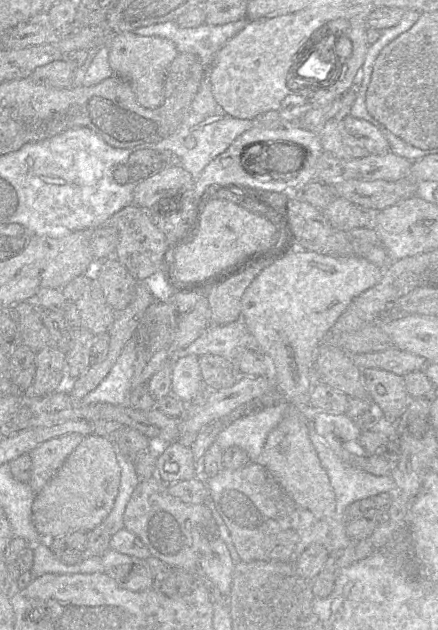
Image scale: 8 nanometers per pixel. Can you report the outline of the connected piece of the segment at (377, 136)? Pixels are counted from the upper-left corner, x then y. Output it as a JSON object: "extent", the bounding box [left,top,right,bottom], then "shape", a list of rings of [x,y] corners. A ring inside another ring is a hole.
{"extent":[341,115,390,155],"shape":[[[341,115],[341,117],[346,131],[370,154],[377,155],[390,152],[387,139],[376,126],[349,115]]]}

